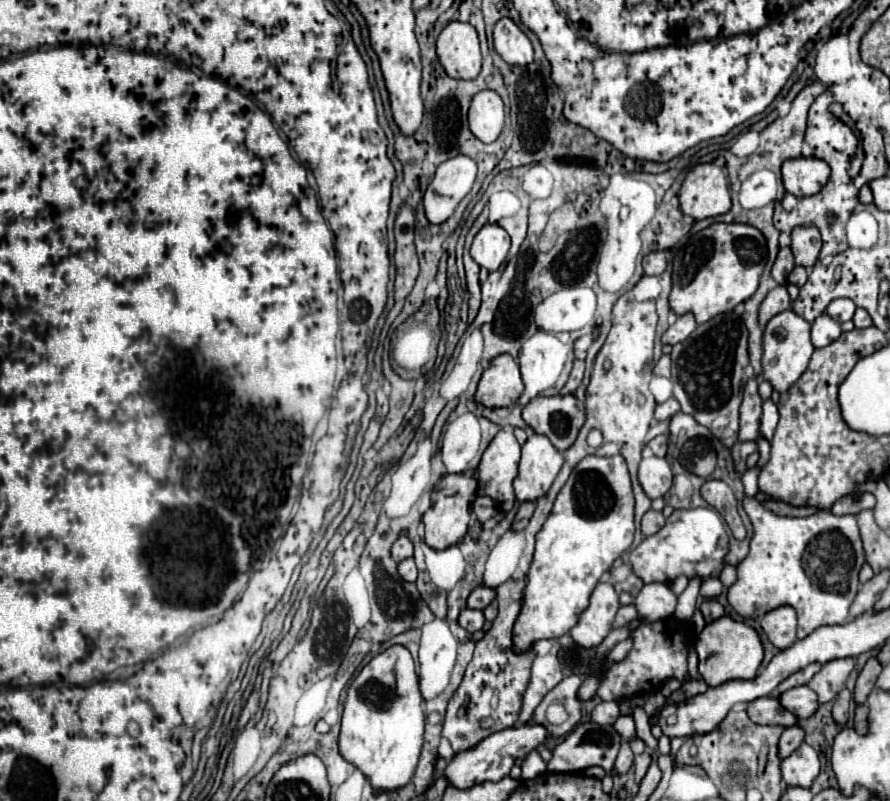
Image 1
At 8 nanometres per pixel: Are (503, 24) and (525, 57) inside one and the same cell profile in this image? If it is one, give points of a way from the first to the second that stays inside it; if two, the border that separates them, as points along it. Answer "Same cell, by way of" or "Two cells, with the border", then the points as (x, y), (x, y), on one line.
Same cell, by way of (512, 39)

